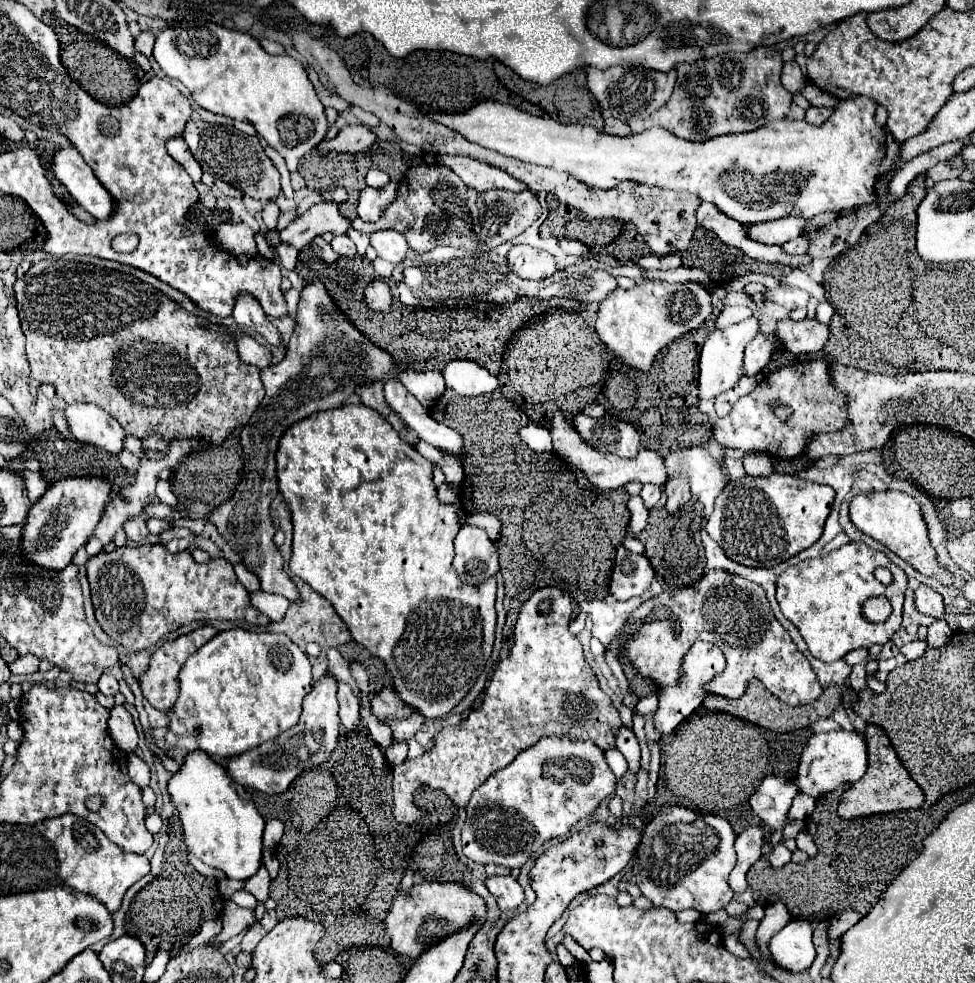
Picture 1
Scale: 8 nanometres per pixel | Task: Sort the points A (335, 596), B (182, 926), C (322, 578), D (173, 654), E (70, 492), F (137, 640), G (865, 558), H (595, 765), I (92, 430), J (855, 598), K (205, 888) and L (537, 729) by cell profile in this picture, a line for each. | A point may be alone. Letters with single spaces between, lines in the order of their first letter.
A C
B K
D
E
F
G J
H
I
L

